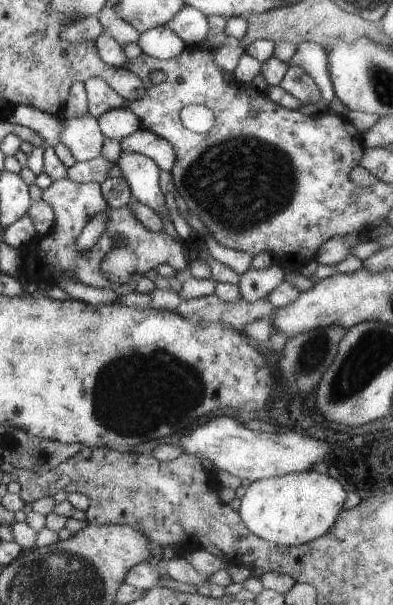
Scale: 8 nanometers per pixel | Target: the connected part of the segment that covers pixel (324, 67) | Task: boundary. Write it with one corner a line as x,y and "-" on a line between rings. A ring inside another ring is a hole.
310,41
298,43
295,53
286,64
288,67
300,66
316,83
320,97
325,103
329,103
335,97
326,52
321,44

